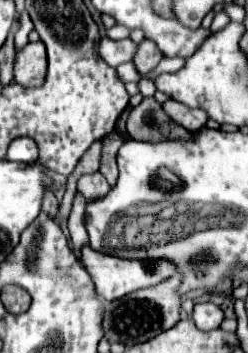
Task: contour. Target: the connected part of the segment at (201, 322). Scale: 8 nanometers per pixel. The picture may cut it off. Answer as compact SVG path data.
M205 301L205 303L197 303L195 309L193 309L193 321L199 329L203 331L211 331L211 329L217 329L223 321L223 309L211 301Z

